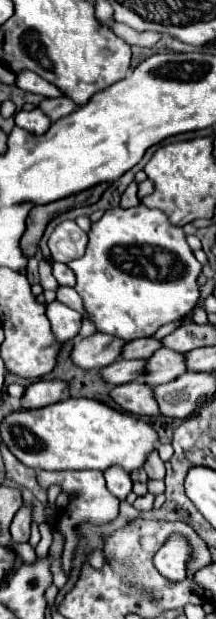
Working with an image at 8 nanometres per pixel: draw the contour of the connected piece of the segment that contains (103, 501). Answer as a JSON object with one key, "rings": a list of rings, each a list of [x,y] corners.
{"rings":[[[83,469],[83,471],[39,471],[39,483],[49,489],[53,483],[59,483],[63,487],[65,493],[77,493],[77,497],[71,501],[71,505],[59,515],[59,529],[65,535],[65,549],[63,549],[63,567],[65,573],[69,573],[71,569],[71,559],[73,559],[73,549],[79,543],[77,537],[77,527],[81,523],[93,523],[93,525],[103,525],[111,519],[117,517],[119,513],[119,499],[115,495],[111,495],[111,491],[105,487],[105,479],[103,479],[103,471],[91,471],[91,469]]]}

